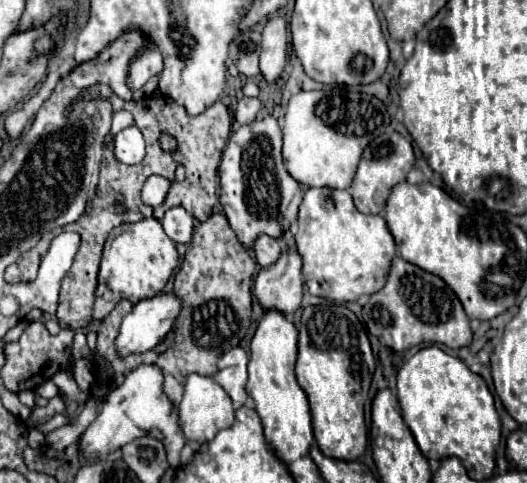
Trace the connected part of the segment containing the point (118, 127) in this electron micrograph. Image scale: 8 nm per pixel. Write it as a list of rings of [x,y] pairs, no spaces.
[[[119,109],[119,111],[113,115],[113,127],[111,127],[111,133],[105,137],[105,143],[109,143],[119,131],[123,131],[125,127],[131,127],[131,125],[135,125],[133,115],[131,115],[127,109]]]

